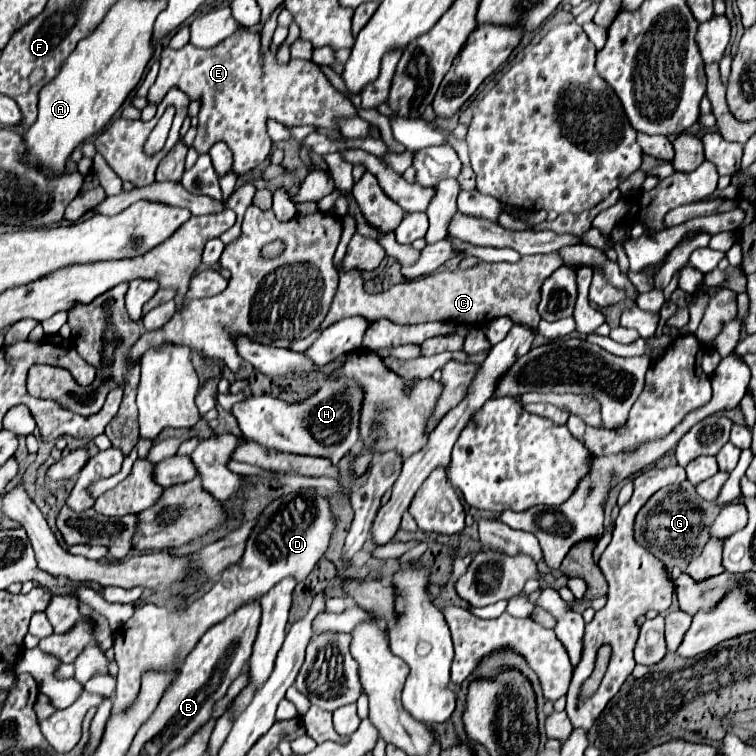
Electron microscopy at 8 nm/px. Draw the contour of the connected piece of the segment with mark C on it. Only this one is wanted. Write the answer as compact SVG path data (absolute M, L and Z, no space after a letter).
M540 254L540 256L524 256L516 264L508 262L480 262L468 270L456 272L438 272L420 280L402 282L392 286L382 294L368 294L362 288L360 272L340 272L338 292L332 300L330 312L320 324L320 330L330 324L348 318L348 316L364 316L366 320L388 318L396 324L424 324L424 322L452 322L464 326L484 326L486 322L508 316L514 324L528 326L538 332L538 302L540 302L540 286L542 282L564 262L560 254Z

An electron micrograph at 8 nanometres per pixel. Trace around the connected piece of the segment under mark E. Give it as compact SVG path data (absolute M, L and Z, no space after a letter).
M240 28L230 38L220 42L210 50L196 48L186 44L180 50L164 48L160 56L160 72L154 86L148 90L148 104L160 104L162 98L170 88L182 90L190 100L200 100L200 114L198 114L198 134L194 138L194 150L198 154L208 154L212 144L226 142L228 148L234 152L234 172L246 174L262 164L272 150L272 140L266 132L266 120L276 120L286 128L304 126L304 124L326 124L328 128L336 128L336 120L340 116L356 116L356 108L350 100L346 100L328 78L320 72L314 62L308 60L290 60L288 64L278 64L274 52L260 52L260 34L254 34L246 28Z

